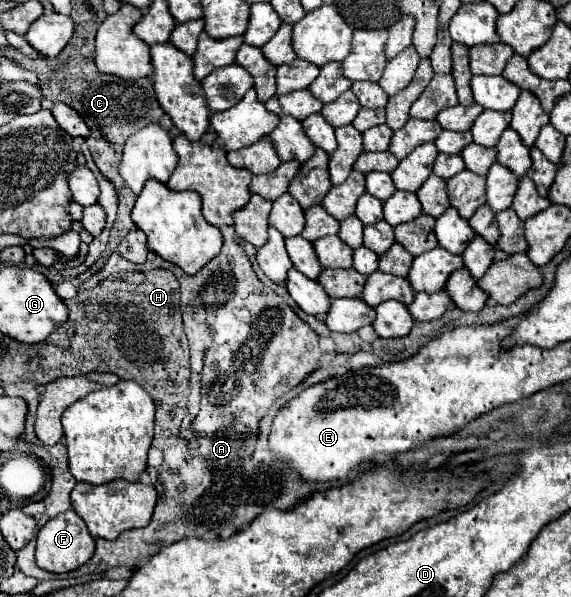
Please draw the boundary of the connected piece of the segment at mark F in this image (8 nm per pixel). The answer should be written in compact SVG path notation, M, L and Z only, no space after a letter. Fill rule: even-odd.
M63 511L57 517L49 519L37 535L37 551L35 551L35 561L41 569L51 571L51 573L67 573L91 559L95 553L95 537L87 531L85 521L73 511Z

